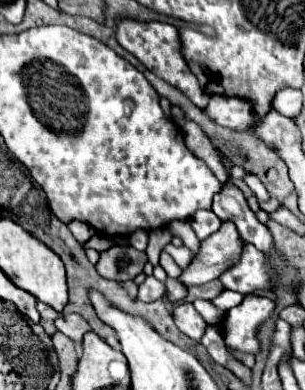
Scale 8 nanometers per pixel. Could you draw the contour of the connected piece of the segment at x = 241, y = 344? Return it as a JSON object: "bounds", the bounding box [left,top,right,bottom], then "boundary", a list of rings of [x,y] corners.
{"bounds":[222,294,276,354],"boundary":[[[246,294],[244,300],[230,308],[222,320],[222,332],[226,348],[232,352],[258,354],[262,344],[258,340],[258,328],[274,314],[276,302],[266,296]]]}

